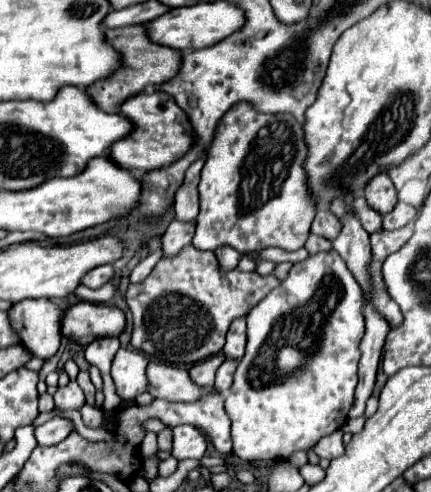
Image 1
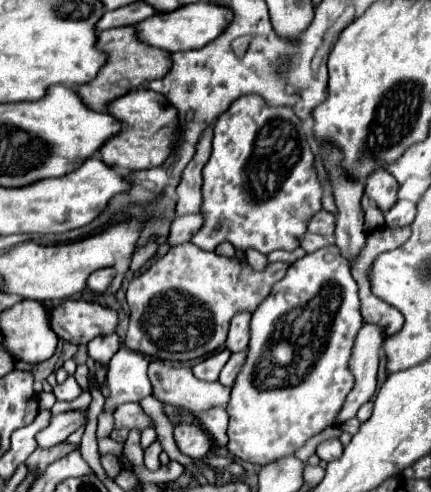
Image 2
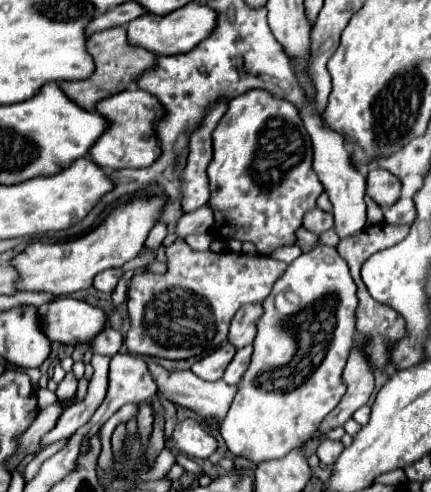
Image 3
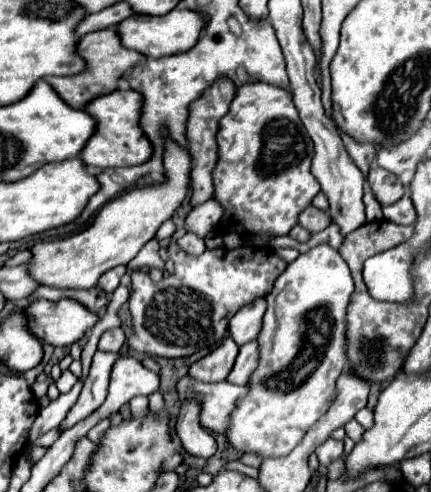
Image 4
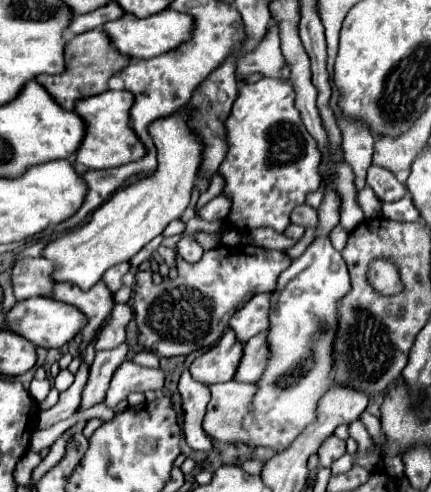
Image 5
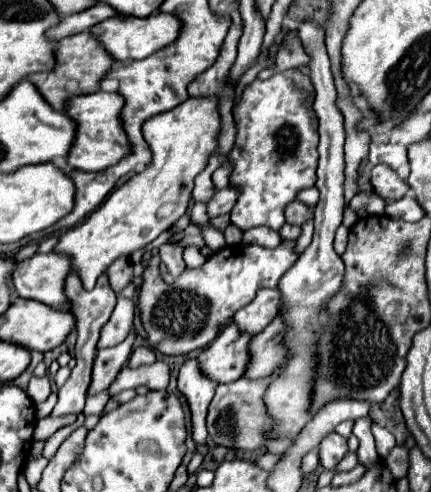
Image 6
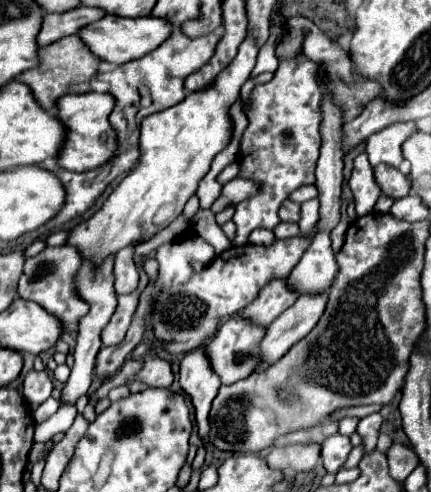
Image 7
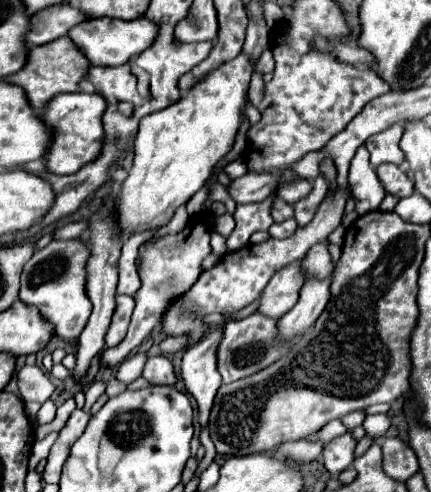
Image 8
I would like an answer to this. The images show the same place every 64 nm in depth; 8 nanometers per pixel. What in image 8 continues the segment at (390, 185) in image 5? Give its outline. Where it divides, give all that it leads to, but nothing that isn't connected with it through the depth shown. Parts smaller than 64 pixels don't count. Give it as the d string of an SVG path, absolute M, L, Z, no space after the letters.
M380 164L376 174L378 174L386 192L390 192L398 198L406 198L406 196L414 194L412 178L406 172L402 172L396 164Z

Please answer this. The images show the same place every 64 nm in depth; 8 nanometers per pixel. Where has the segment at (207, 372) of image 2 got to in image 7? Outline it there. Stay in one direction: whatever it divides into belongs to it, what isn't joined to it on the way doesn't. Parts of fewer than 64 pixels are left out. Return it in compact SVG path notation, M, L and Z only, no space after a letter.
M232 318L220 326L216 336L208 344L208 356L214 372L220 376L222 384L234 384L236 380L250 376L260 368L260 336L264 336L266 326L258 326L248 318Z

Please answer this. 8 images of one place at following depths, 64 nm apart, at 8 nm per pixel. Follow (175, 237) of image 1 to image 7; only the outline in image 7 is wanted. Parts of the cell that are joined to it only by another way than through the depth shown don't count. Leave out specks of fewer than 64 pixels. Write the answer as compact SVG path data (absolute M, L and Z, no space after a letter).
M234 178L222 188L222 196L212 204L212 212L222 212L228 204L238 204L240 200L246 200L248 196L254 196L258 192L258 184L244 178Z

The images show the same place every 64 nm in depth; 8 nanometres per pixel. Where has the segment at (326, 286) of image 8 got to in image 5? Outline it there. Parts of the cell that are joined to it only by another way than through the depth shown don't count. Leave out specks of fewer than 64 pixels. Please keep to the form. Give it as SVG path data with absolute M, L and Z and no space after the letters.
M262 332L244 344L244 356L234 380L256 382L268 366L268 332Z

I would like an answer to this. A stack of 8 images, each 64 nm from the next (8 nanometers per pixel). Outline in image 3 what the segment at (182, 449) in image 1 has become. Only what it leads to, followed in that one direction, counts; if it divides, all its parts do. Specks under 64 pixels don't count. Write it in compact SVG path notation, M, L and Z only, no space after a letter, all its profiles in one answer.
M184 418L176 424L174 440L178 448L192 458L208 458L216 452L216 438L202 428L196 418Z

